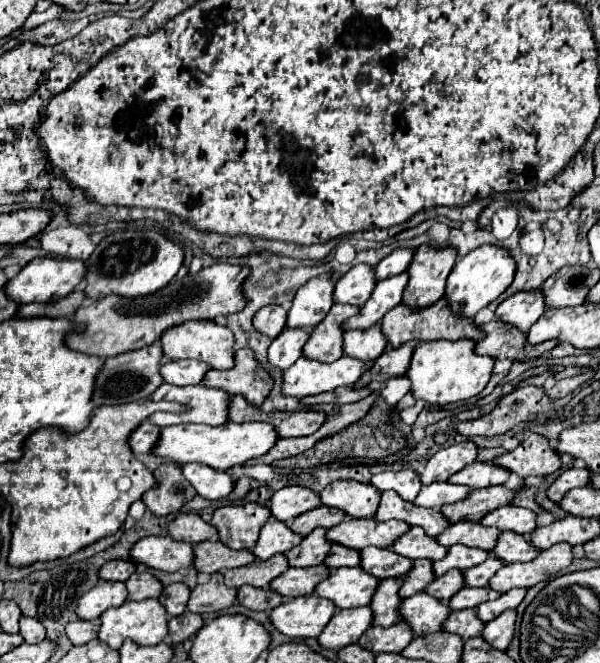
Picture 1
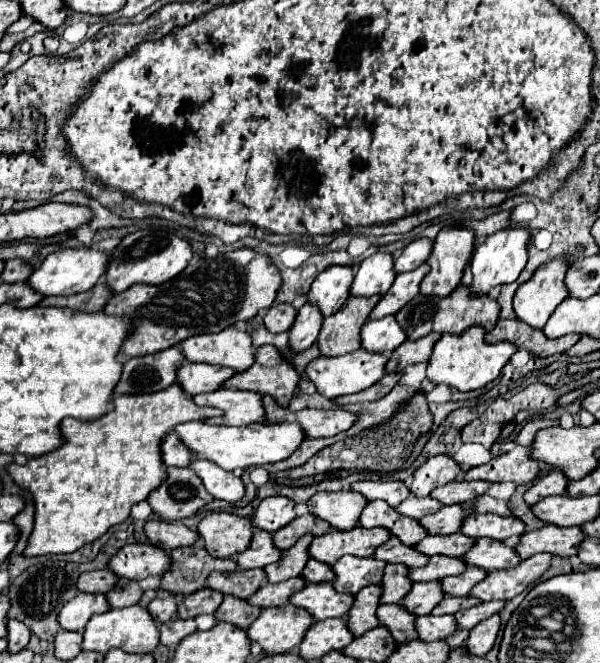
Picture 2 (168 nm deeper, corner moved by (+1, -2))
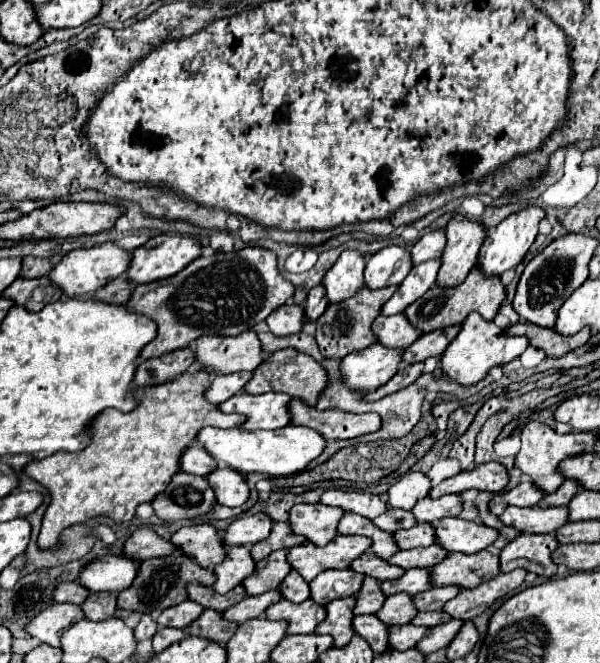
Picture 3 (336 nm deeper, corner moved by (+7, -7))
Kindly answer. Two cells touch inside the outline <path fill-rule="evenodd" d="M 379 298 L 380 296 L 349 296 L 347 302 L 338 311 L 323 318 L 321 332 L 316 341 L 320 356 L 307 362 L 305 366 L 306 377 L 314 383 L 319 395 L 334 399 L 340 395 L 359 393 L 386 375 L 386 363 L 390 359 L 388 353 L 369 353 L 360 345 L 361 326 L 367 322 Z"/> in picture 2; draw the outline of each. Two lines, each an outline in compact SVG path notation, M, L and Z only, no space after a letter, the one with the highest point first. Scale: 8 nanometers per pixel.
M380 296L352 297L332 315L323 318L316 344L320 356L341 357L361 348L360 330Z
M363 348L346 353L341 357L319 356L306 363L305 373L309 381L314 383L316 392L327 399L334 399L340 395L349 395L364 391L386 375L386 363L390 356L388 353L369 353Z

